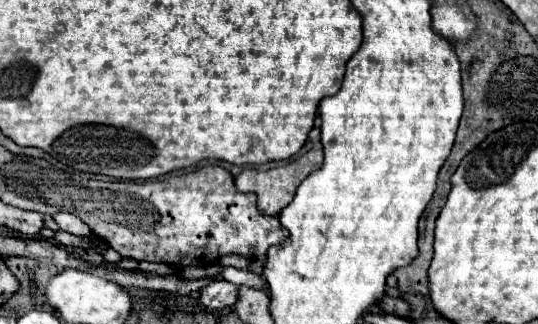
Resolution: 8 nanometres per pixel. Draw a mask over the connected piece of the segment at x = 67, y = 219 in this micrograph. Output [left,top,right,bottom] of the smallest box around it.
[53,213,91,237]

